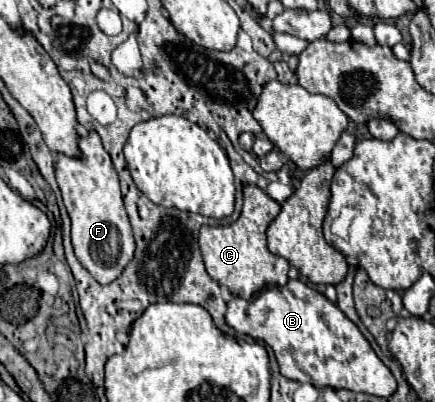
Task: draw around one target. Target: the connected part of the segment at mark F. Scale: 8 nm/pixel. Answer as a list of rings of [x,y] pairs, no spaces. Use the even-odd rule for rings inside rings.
[[[89,132],[79,138],[79,152],[83,158],[59,154],[55,160],[55,176],[71,218],[71,242],[75,256],[99,284],[109,284],[133,258],[135,240],[119,190],[119,176],[113,170],[111,156],[105,152],[99,134]]]

